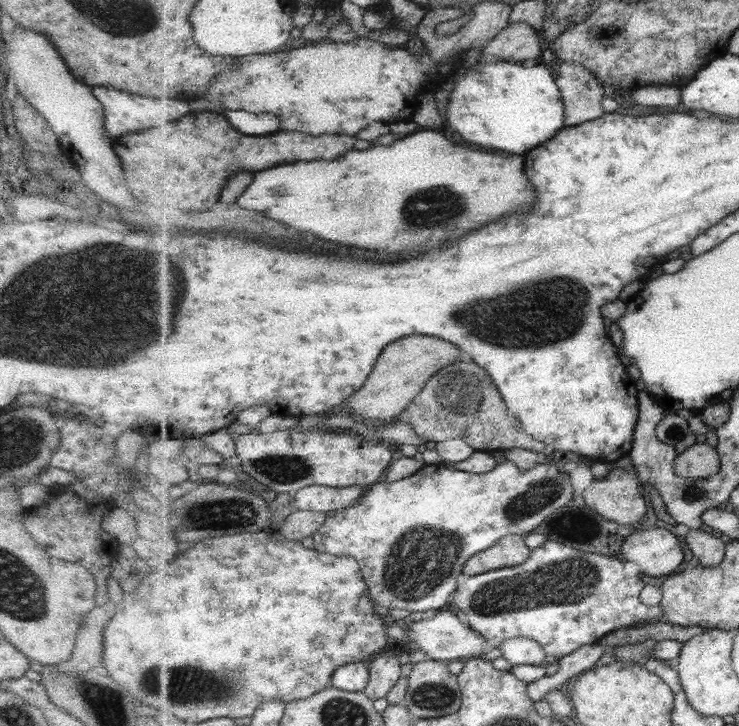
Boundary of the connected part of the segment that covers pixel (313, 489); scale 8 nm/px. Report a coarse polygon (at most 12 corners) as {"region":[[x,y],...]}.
{"region":[[313,485],[294,494],[297,511],[356,506],[363,487]]}

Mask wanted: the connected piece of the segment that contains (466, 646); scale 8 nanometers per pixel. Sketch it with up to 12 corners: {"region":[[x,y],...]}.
{"region":[[454,609],[407,620],[427,658],[450,663],[482,657],[487,639]]}

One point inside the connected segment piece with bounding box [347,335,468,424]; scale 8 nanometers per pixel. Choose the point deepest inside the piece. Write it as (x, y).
(404, 368)

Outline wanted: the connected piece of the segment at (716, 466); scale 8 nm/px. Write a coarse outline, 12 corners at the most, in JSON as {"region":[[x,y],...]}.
{"region":[[695,442],[675,456],[684,479],[704,479],[722,469],[717,446]]}

